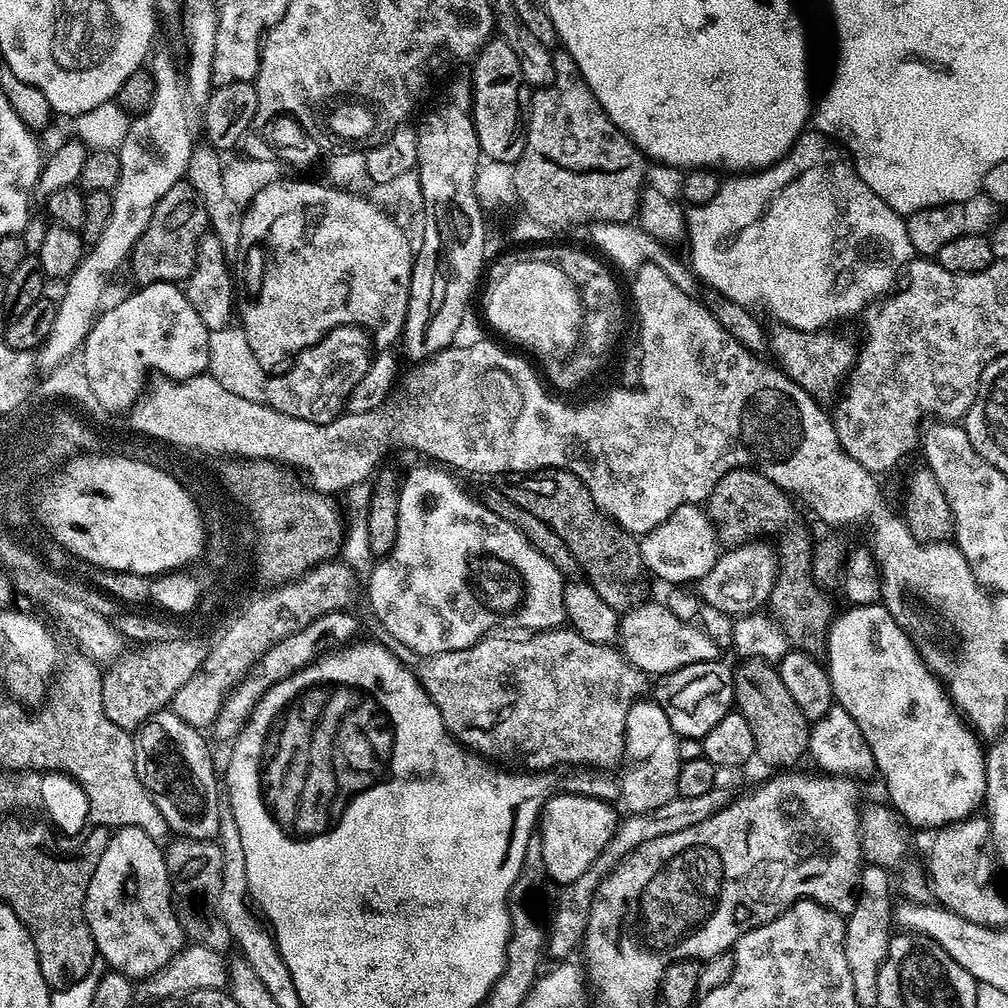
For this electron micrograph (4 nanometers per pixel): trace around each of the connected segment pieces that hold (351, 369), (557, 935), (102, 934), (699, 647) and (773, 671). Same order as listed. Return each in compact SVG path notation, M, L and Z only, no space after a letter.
M354 324L330 330L287 367L265 379L264 400L267 405L295 419L308 419L311 423L331 422L345 411L348 396L354 386L362 382L362 374L366 374L370 363L368 339L369 333Z
M714 787L707 790L706 794L699 795L698 798L677 795L676 799L666 802L666 806L658 806L658 810L653 812L625 815L625 820L623 817L619 821L615 835L602 850L602 854L598 854L598 858L590 866L590 870L586 870L586 874L582 874L582 878L578 878L563 889L564 898L560 902L560 909L556 912L556 921L552 924L552 930L550 926L550 950L552 946L553 961L567 961L571 957L568 955L575 948L577 951L581 947L584 931L588 929L588 923L590 922L592 903L597 898L600 884L608 879L608 875L616 869L617 864L625 856L629 856L630 853L635 852L637 848L654 838L666 834L678 834L678 830L686 830L698 826L698 822L706 822L706 818L718 814L718 810L722 810L727 804L732 803L733 799L732 788Z
M118 828L109 835L106 850L102 850L102 858L98 858L98 866L94 866L94 874L90 878L84 910L98 956L109 969L123 972L129 978L153 976L185 947L184 929L180 927L180 919L176 917L172 903L172 884L168 880L164 848L141 828Z
M645 602L623 613L623 615L619 617L618 648L624 659L627 660L633 668L639 670L641 673L649 672L652 678L665 676L669 672L678 670L680 667L690 666L691 663L716 660L718 656L717 644L707 636L703 628L678 617L671 612L667 603L664 602L661 602L661 604Z
M744 658L739 662L741 664L736 664L734 668L734 704L739 712L744 715L746 722L750 722L750 731L754 733L754 746L756 747L755 759L776 768L772 770L788 770L799 765L796 763L802 758L805 759L808 750L810 722L802 714L802 710L798 710L798 702L794 702L794 698L790 698L790 690L786 690L786 686L782 686L779 671L769 661Z

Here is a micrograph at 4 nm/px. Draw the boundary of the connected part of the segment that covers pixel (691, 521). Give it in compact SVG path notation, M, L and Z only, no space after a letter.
M683 504L664 522L639 537L640 553L645 569L668 584L688 584L700 581L713 569L722 553L720 539L707 511L700 504Z

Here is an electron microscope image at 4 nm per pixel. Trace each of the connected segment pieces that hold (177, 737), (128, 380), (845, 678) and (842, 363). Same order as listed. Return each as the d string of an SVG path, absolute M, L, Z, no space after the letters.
M170 710L156 712L147 720L146 723L141 724L139 728L135 729L134 739L136 741L136 769L140 775L140 780L144 784L144 789L152 796L154 806L158 806L158 810L162 810L162 818L166 818L169 829L177 837L186 836L194 838L195 840L216 840L220 835L220 813L222 805L220 805L220 794L222 798L222 788L216 785L216 768L212 765L212 756L208 753L208 744L203 740L201 729L190 726L186 722L182 722L182 718L178 718L178 714L174 714Z
M172 282L145 284L133 296L120 300L112 309L97 315L92 329L84 339L82 349L83 372L88 380L91 399L96 399L108 412L127 413L140 399L149 379L148 368L161 377L172 381L190 379L200 373L207 373L210 358L209 330L206 322L198 318L198 310L188 301L185 289Z
M883 603L846 608L828 627L828 677L835 703L846 709L854 722L858 722L858 730L862 730L874 754L876 771L879 779L884 779L891 807L901 821L909 820L916 828L939 830L968 819L979 809L976 807L984 804L984 792L988 789L986 755L980 749L977 733L958 715L939 679L920 659L911 636L897 626Z
M776 326L770 332L770 348L777 356L779 367L785 377L793 380L798 386L804 387L809 394L828 392L836 384L836 379L847 377L854 363L854 344L844 336L832 332L836 330L821 330L818 332L803 332L797 328Z

